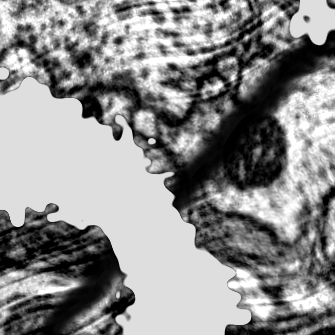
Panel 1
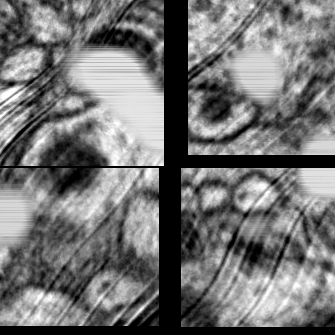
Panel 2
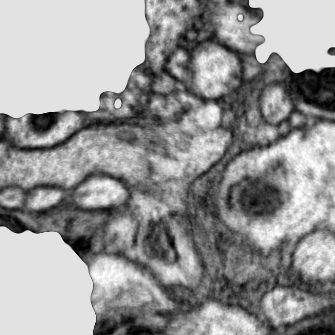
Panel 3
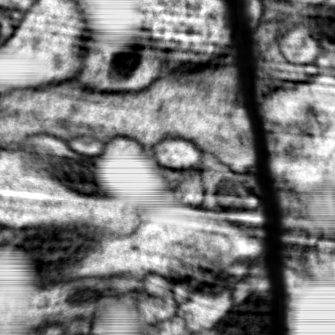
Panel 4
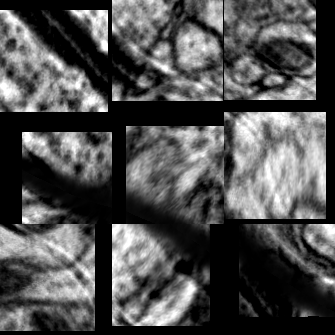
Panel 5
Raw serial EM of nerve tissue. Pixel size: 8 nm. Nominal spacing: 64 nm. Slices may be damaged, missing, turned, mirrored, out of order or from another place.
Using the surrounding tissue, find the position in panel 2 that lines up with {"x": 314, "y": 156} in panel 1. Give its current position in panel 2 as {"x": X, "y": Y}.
{"x": 129, "y": 172}

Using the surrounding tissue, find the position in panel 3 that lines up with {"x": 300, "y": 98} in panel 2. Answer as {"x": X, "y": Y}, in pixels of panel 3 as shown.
{"x": 133, "y": 102}

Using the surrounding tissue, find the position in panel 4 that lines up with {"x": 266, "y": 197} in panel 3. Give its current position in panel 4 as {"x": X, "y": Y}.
{"x": 301, "y": 142}

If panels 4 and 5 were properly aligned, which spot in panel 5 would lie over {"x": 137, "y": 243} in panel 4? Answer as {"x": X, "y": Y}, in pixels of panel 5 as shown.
{"x": 81, "y": 271}

